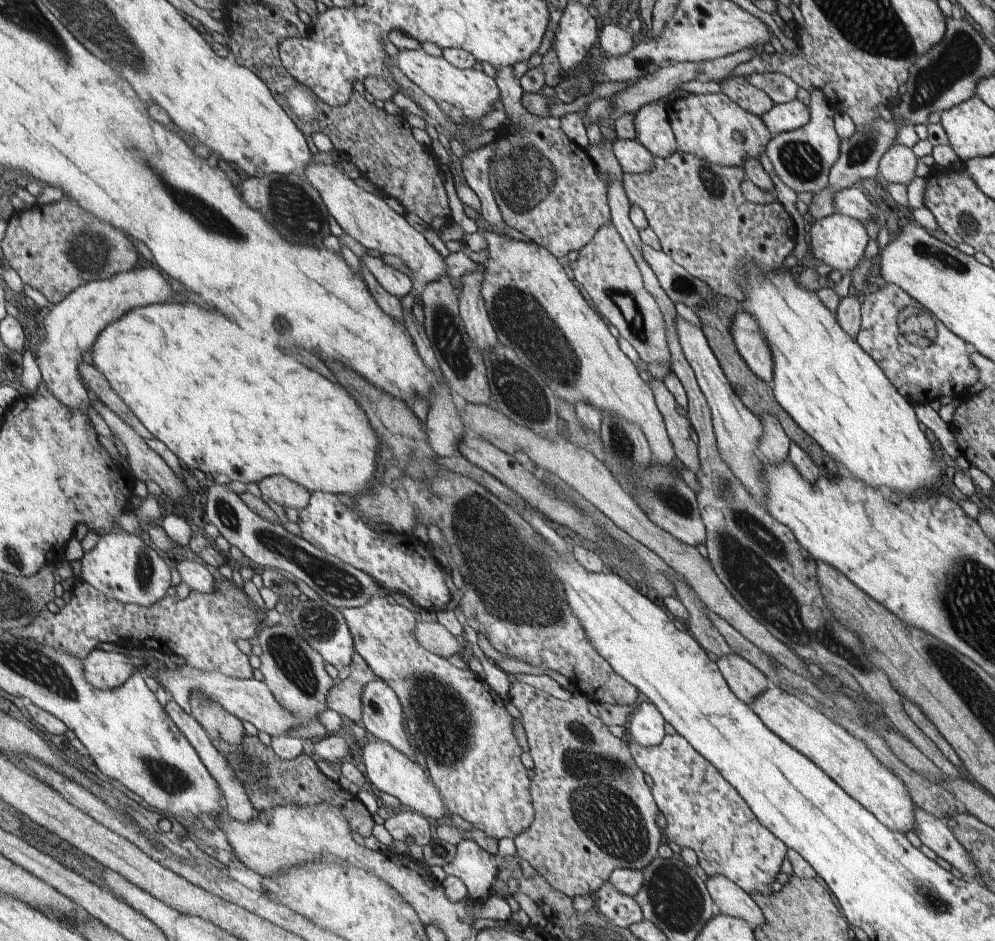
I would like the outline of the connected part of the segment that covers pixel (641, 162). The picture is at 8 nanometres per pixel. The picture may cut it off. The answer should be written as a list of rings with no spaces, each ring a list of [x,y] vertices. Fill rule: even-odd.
[[[616,138],[613,142],[613,153],[624,173],[645,173],[653,169],[655,156],[636,138]]]

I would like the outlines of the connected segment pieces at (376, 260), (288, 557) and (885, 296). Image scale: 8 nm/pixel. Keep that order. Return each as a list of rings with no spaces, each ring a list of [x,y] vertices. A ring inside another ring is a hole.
[[[366,254],[360,260],[364,261],[366,266],[369,266],[370,272],[375,274],[379,283],[398,298],[406,296],[414,287],[412,279],[386,264],[383,257],[371,257]]]
[[[216,483],[211,486],[207,498],[206,518],[203,522],[214,524],[231,546],[239,548],[254,562],[258,570],[268,567],[293,574],[302,582],[306,582],[332,607],[339,609],[361,607],[371,599],[371,596],[384,597],[389,593],[365,572],[321,551],[306,539],[287,531],[282,524],[266,520],[255,513],[238,494],[228,488],[228,485]]]
[[[888,283],[881,289],[872,291],[861,303],[861,325],[859,334],[855,337],[856,342],[876,361],[896,390],[913,407],[938,400],[942,396],[967,396],[968,388],[979,380],[976,367],[969,357],[970,344],[940,321],[936,321],[935,342],[929,347],[911,345],[896,325],[896,315],[906,306],[920,308],[921,304],[896,285]]]

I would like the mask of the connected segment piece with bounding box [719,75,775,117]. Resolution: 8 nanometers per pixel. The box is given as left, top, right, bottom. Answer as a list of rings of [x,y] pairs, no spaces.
[[[728,75],[719,85],[721,92],[730,100],[736,102],[746,112],[751,112],[756,116],[761,117],[775,105],[766,92],[752,86],[745,77]]]

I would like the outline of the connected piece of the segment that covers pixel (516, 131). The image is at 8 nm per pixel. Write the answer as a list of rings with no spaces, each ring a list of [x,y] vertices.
[[[498,67],[495,68],[495,80],[498,82],[499,91],[501,94],[501,101],[503,102],[506,112],[512,117],[512,123],[503,127],[504,134],[497,139],[498,148],[496,152],[492,153],[490,161],[490,178],[489,183],[493,190],[494,198],[496,199],[497,205],[499,206],[503,221],[506,225],[516,228],[518,232],[522,232],[526,238],[530,241],[542,245],[547,248],[556,257],[566,258],[568,252],[579,251],[582,247],[586,246],[595,238],[599,232],[599,228],[604,226],[608,221],[611,220],[611,209],[607,201],[607,179],[603,176],[603,173],[599,172],[597,166],[594,166],[588,155],[584,150],[580,150],[580,146],[568,139],[562,128],[560,127],[560,117],[541,117],[530,114],[521,103],[521,96],[523,95],[523,88],[520,84],[520,79],[514,73],[514,67]]]

